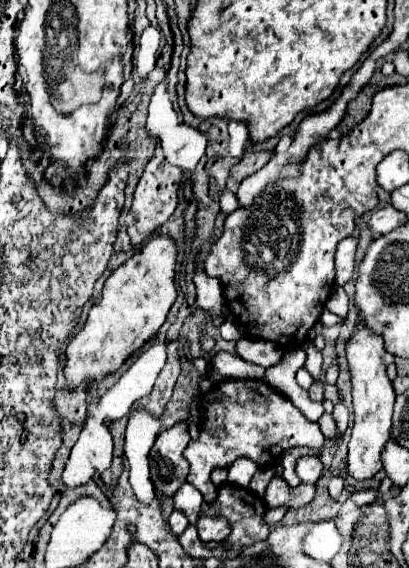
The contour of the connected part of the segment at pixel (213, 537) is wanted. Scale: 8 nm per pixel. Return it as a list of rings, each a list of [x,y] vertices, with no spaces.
[[[200,517],[196,527],[202,541],[224,541],[230,535],[230,525],[222,517]]]

